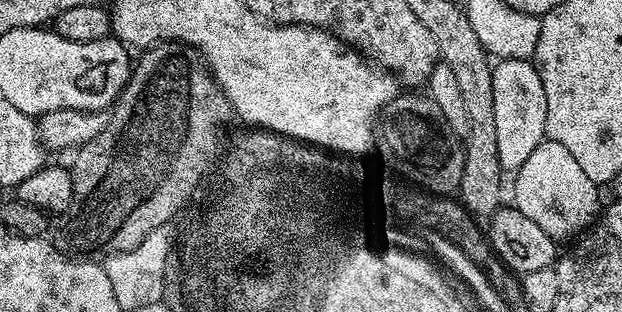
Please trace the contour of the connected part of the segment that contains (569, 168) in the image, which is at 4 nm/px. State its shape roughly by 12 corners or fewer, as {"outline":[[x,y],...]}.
{"outline":[[540,143],[514,172],[515,207],[575,240],[602,208],[563,145]]}

